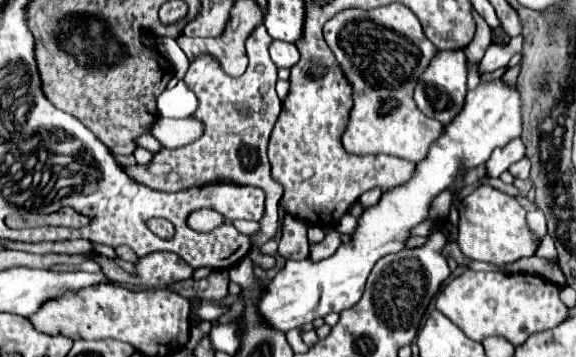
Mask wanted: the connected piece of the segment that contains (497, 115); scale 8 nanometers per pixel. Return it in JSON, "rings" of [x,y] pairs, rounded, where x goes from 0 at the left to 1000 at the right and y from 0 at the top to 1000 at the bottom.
{"rings":[[[870,224],[832,235],[807,269],[800,319],[793,319],[793,331],[786,331],[786,342],[780,342],[766,381],[748,403],[741,443],[720,459],[720,487],[710,499],[710,510],[665,538],[658,566],[637,583],[620,616],[620,639],[602,683],[592,683],[578,717],[554,734],[543,734],[540,723],[519,734],[498,728],[498,739],[464,796],[464,812],[446,840],[453,896],[474,924],[502,930],[509,919],[526,919],[575,874],[592,880],[595,868],[616,857],[630,829],[634,784],[651,734],[668,711],[686,711],[703,695],[710,644],[741,616],[752,555],[776,532],[797,482],[828,471],[859,415],[870,415],[901,381],[905,280],[898,246],[877,241]]]}

